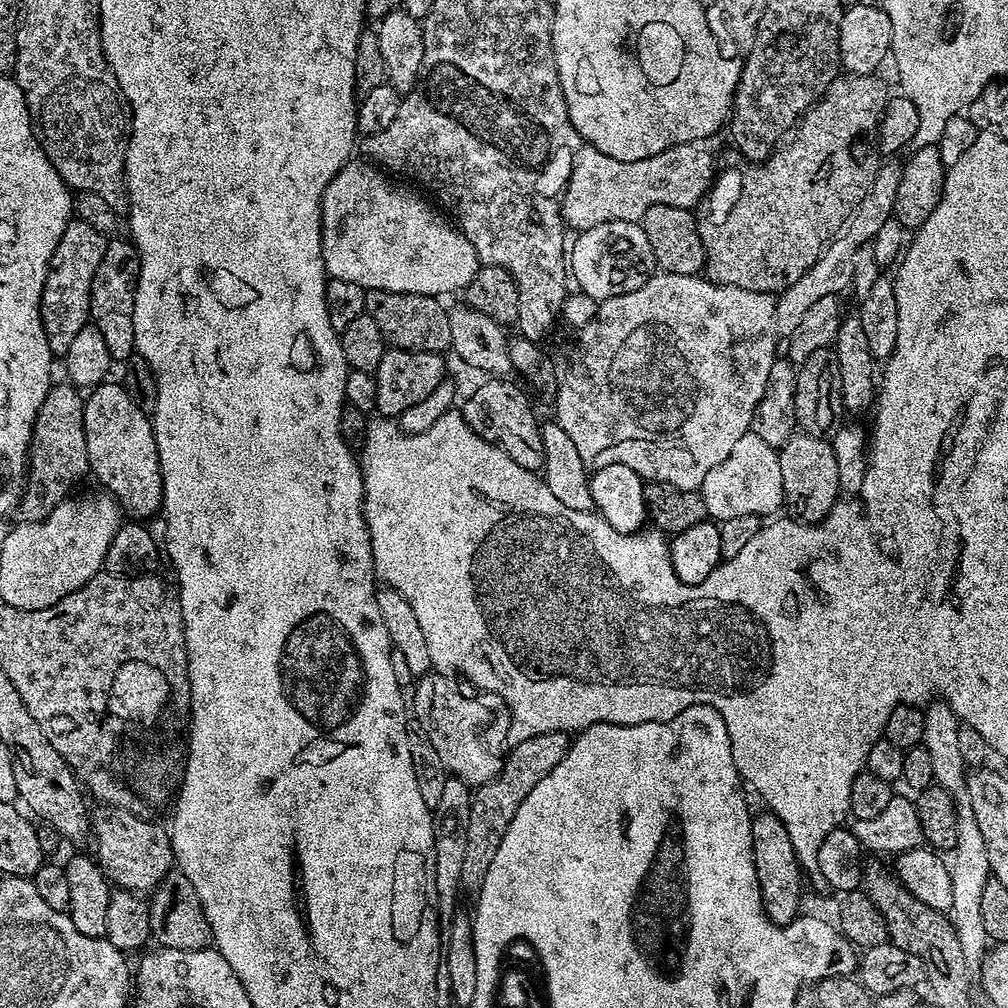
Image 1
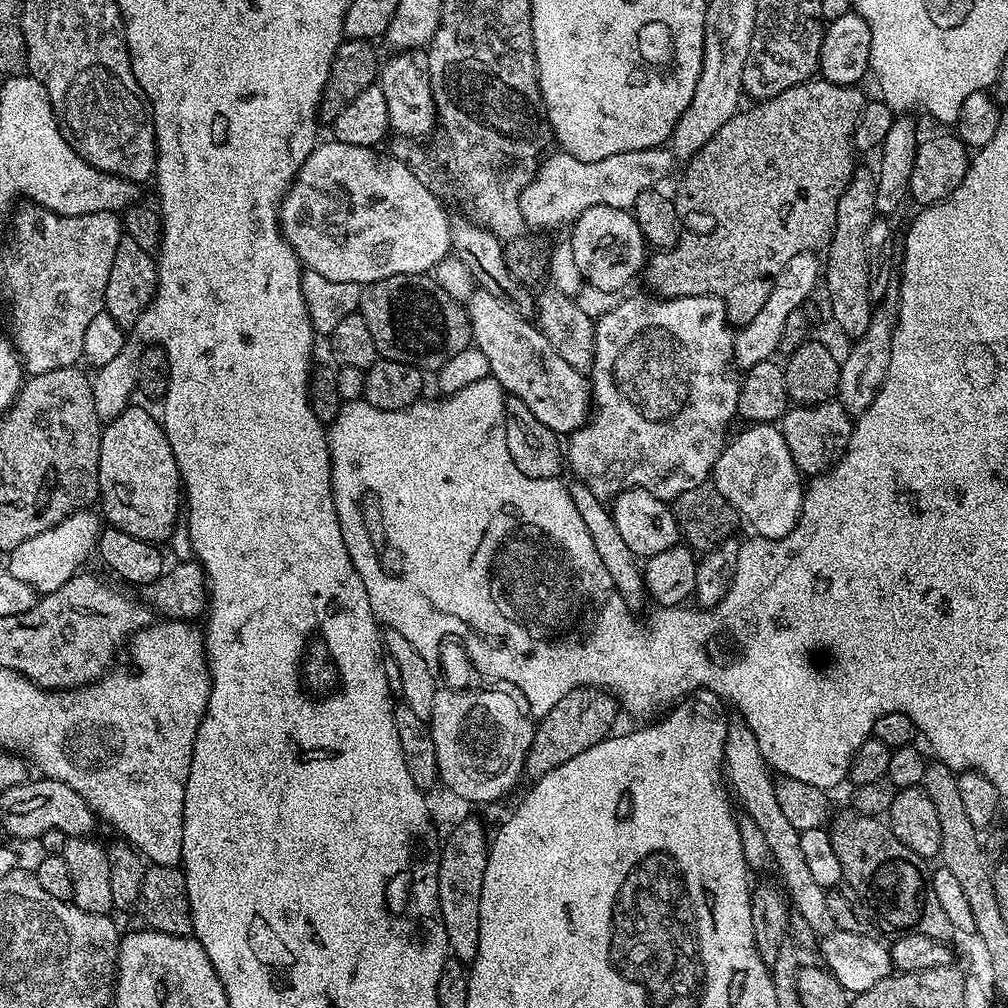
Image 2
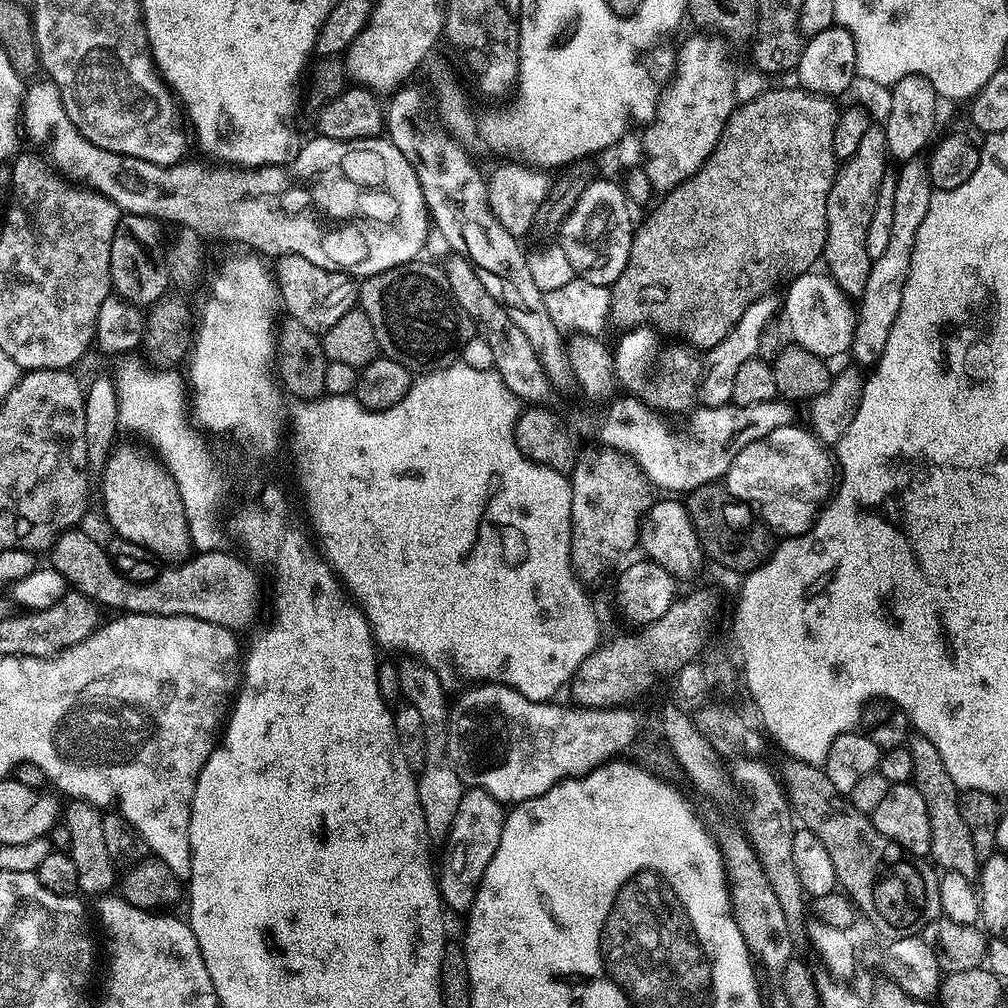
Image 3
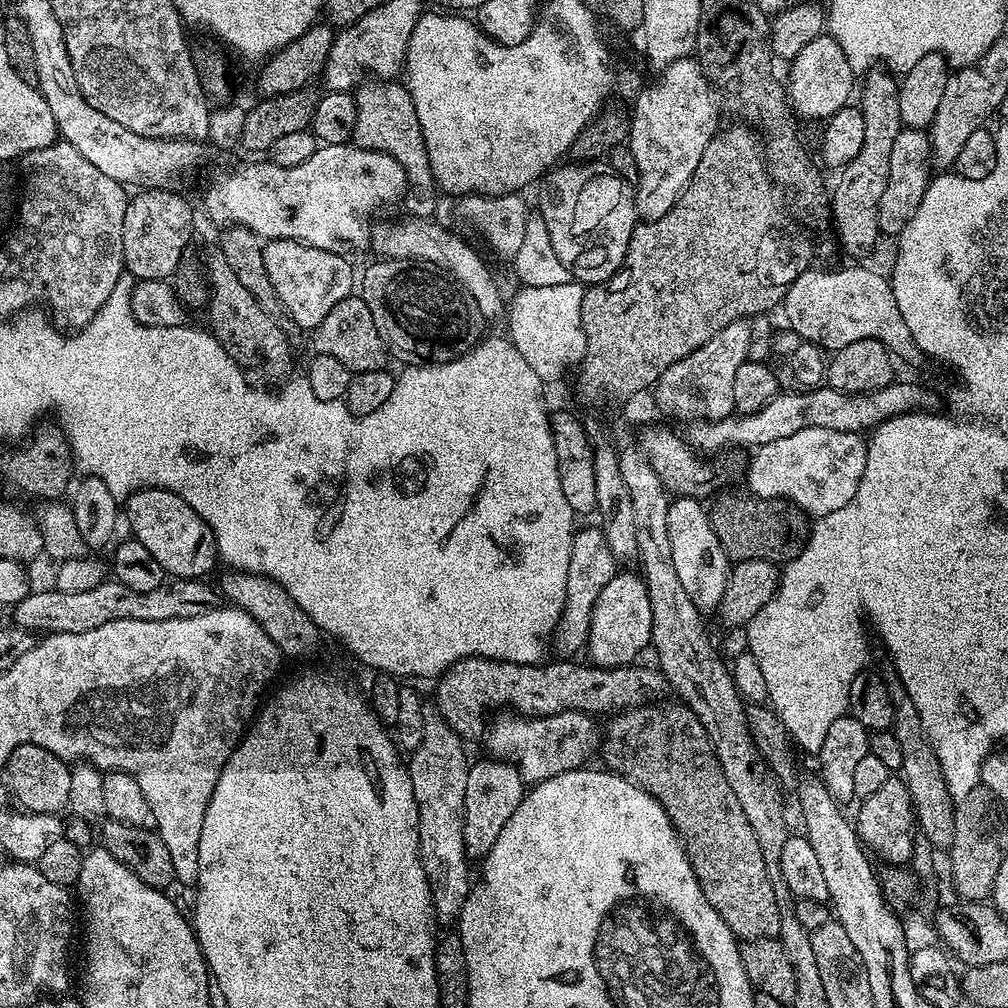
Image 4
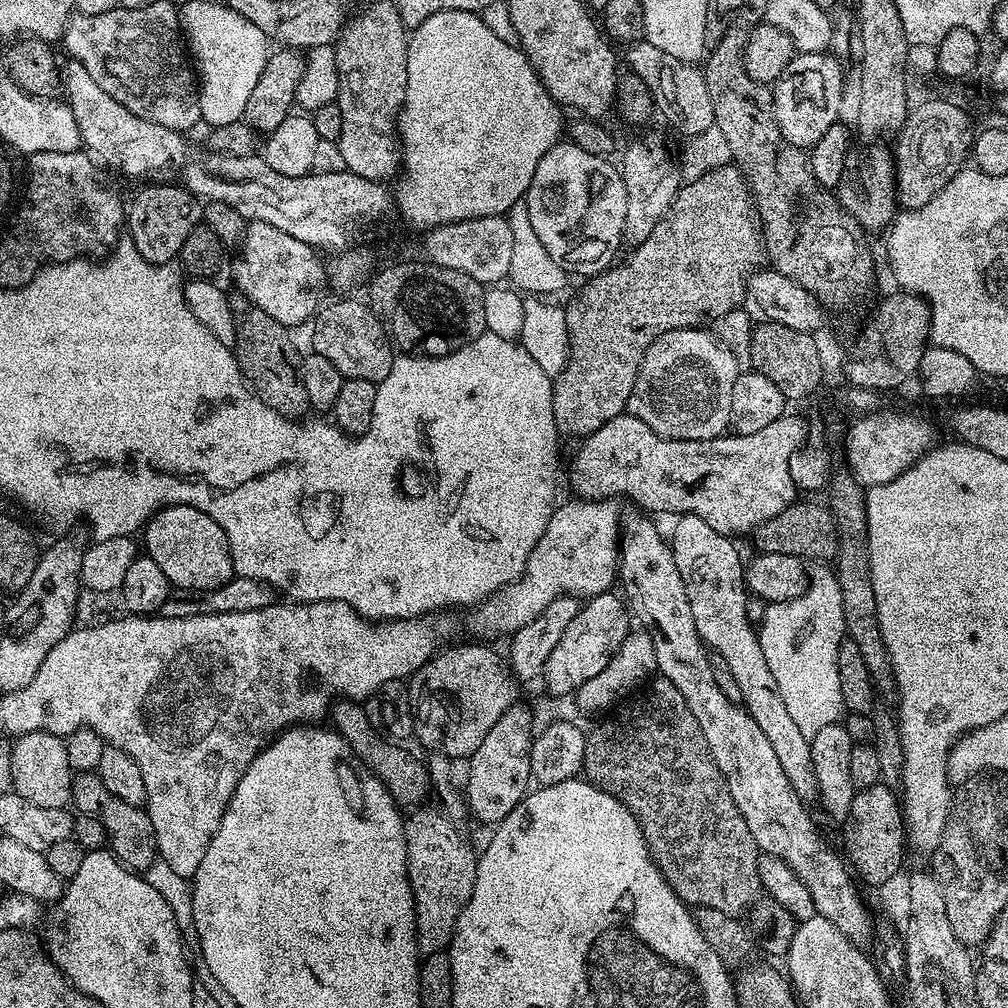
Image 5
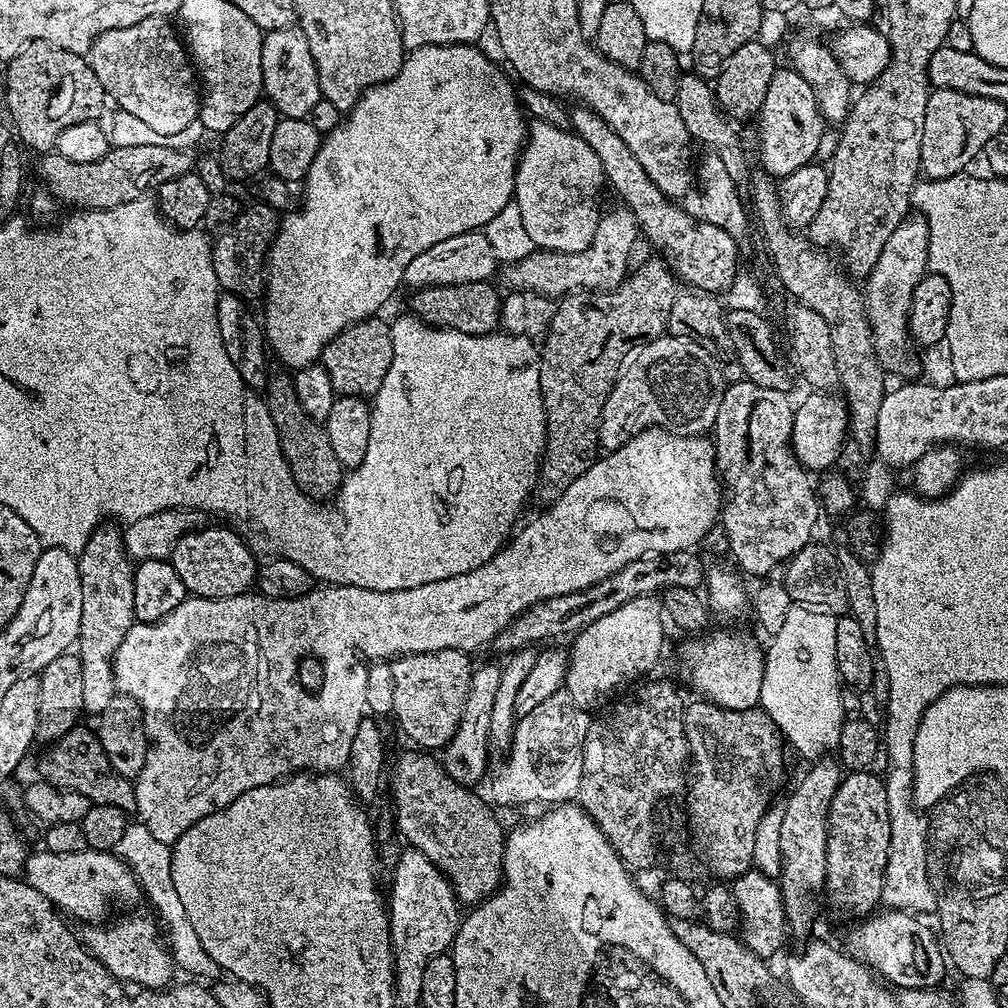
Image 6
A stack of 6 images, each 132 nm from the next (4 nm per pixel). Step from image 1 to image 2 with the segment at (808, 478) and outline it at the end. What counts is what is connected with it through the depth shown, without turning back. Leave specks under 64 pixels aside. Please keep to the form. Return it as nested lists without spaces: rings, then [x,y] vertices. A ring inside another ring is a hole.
[[[833,398],[821,404],[793,407],[780,417],[778,427],[801,474],[808,478],[820,478],[848,449],[853,423],[849,412],[838,399]]]

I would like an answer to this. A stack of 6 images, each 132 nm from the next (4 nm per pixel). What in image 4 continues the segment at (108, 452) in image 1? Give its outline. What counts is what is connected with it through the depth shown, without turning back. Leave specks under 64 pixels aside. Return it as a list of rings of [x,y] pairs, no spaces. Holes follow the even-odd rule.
[[[143,488],[127,497],[126,504],[128,524],[132,527],[131,535],[142,542],[142,546],[146,546],[150,554],[154,554],[158,566],[162,566],[169,577],[182,580],[204,578],[218,564],[212,527],[178,494],[161,488]]]

